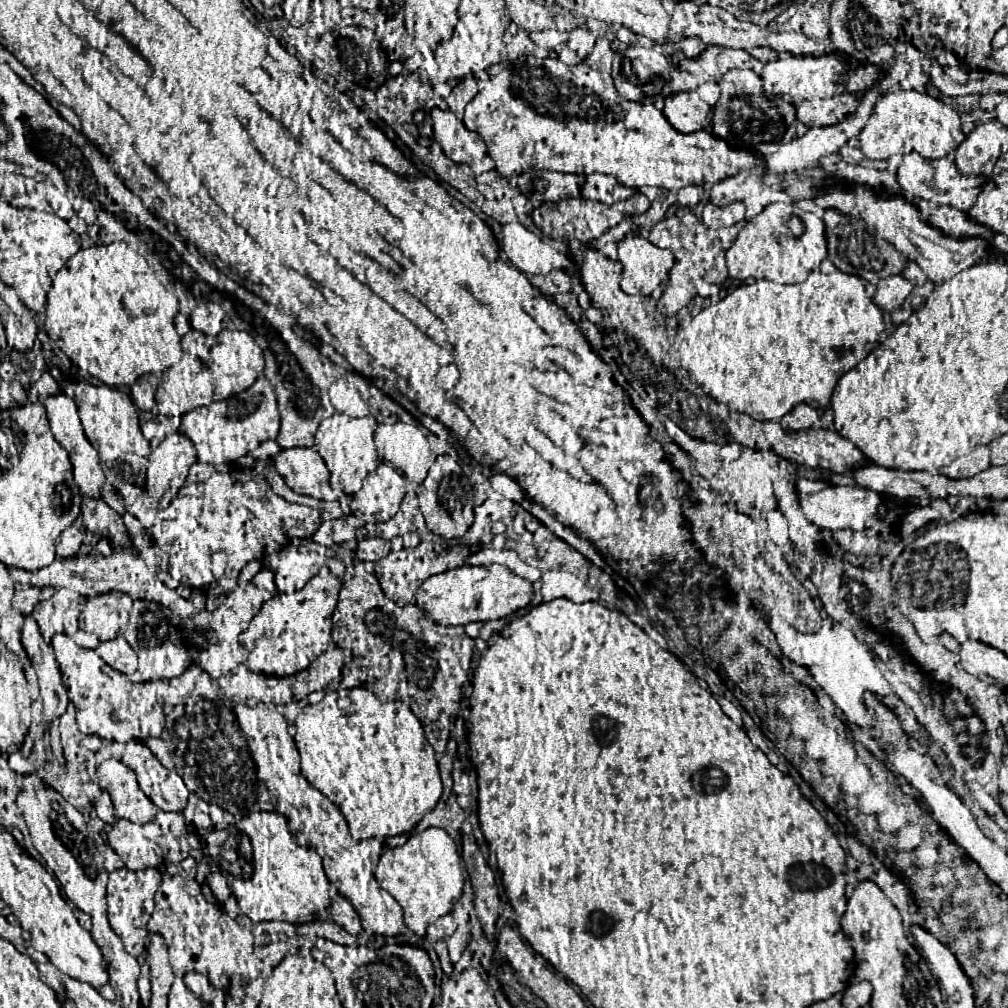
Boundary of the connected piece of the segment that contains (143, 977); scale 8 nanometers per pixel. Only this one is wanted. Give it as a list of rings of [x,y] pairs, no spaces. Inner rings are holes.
[[[147,965],[141,967],[141,975],[137,979],[137,989],[139,989],[139,995],[141,995],[141,1003],[143,1005],[149,1005],[151,987],[149,987],[149,969],[147,969]]]

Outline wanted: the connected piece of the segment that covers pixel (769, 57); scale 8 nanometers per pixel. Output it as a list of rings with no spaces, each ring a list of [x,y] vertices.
[[[753,47],[753,49],[749,51],[749,55],[751,55],[753,59],[757,59],[757,61],[761,61],[761,63],[773,61],[773,59],[777,57],[777,53],[775,53],[773,49],[769,49],[769,47]]]

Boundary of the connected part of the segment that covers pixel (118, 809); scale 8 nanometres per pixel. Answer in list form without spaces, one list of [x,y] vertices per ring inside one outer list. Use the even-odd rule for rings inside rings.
[[[105,759],[95,771],[97,783],[111,795],[115,817],[145,823],[153,817],[155,805],[139,789],[135,773],[117,759]]]

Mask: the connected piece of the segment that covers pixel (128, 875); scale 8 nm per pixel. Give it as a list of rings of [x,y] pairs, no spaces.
[[[125,867],[115,869],[109,873],[107,881],[107,905],[109,905],[109,919],[113,931],[123,939],[125,949],[131,955],[139,955],[145,951],[145,941],[149,937],[149,919],[155,909],[155,889],[161,883],[161,871],[151,867],[145,871],[129,871]]]

